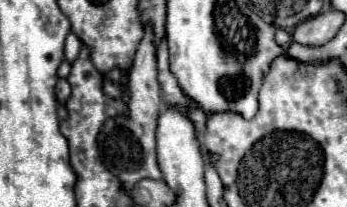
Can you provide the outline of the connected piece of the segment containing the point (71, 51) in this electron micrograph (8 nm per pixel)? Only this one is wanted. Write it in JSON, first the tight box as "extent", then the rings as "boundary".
{"extent":[64,33,82,63],"boundary":[[[70,33],[70,35],[66,37],[66,47],[64,47],[64,57],[66,57],[68,63],[74,63],[74,59],[76,59],[78,53],[80,53],[80,47],[82,47],[80,39],[78,39],[74,33]]]}

